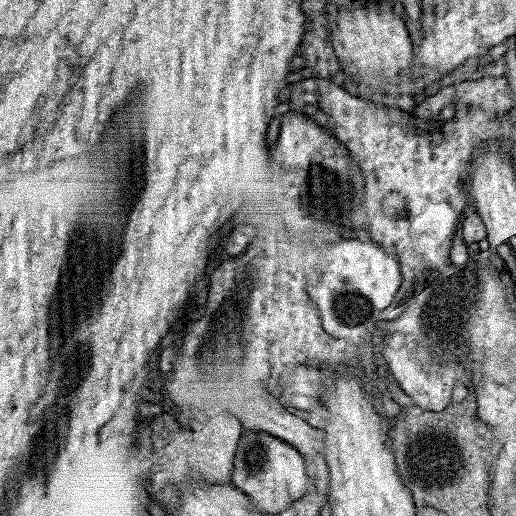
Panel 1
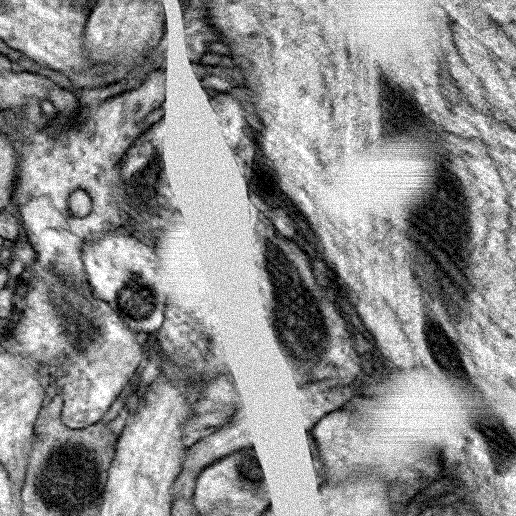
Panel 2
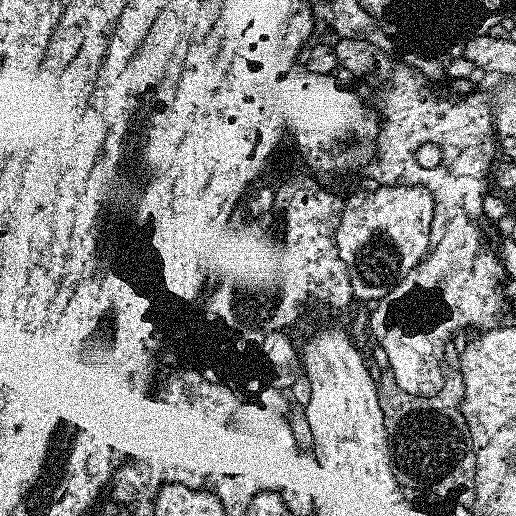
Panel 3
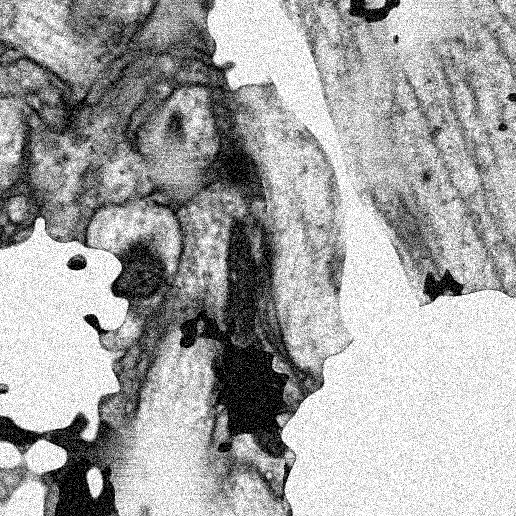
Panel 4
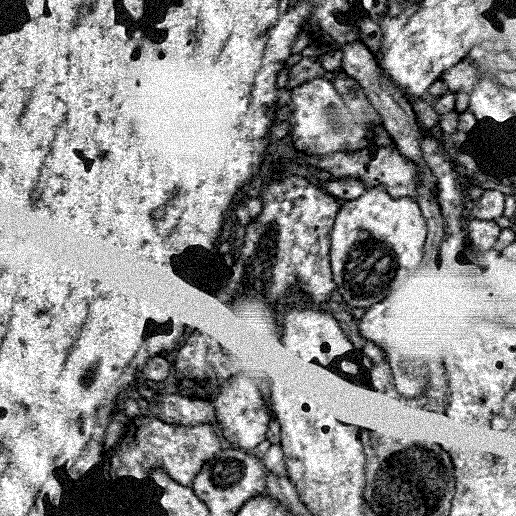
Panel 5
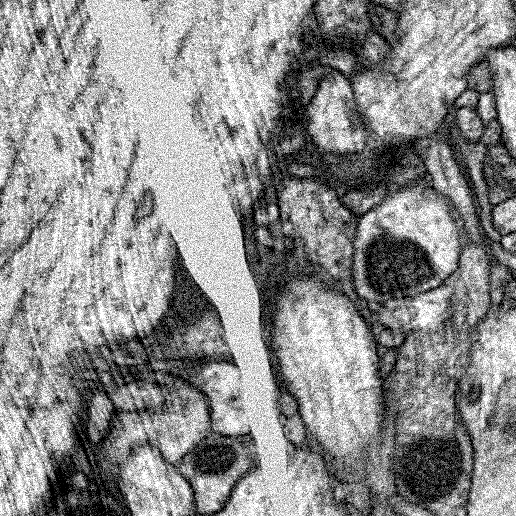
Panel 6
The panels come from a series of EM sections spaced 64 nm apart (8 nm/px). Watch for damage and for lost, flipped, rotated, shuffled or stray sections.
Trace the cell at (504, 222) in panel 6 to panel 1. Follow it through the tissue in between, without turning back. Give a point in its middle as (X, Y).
(473, 231)

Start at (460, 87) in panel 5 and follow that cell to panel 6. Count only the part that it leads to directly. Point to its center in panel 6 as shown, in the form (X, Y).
(479, 78)

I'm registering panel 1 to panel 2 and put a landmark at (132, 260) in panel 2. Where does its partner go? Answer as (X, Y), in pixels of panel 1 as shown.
(345, 264)

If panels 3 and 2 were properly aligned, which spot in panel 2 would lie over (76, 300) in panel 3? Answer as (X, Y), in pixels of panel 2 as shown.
(463, 304)

